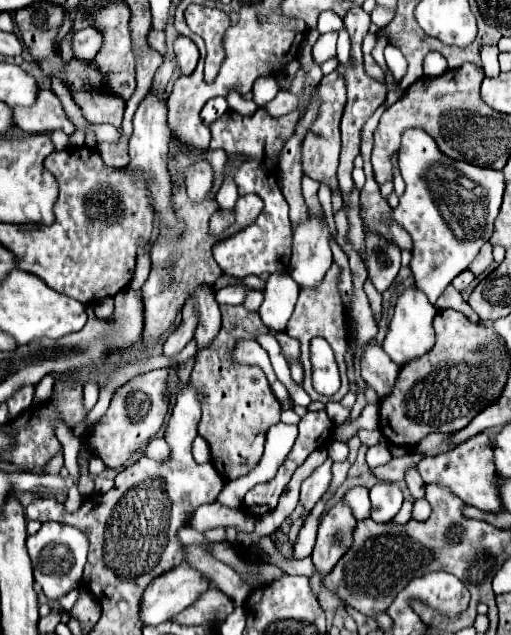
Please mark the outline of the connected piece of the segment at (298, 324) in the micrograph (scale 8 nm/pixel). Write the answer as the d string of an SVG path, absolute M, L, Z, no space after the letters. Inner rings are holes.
M333 264L325 278L321 280L321 284L317 284L315 288L301 288L299 292L299 300L295 304L295 312L287 324L287 334L291 334L293 338L297 338L301 342L301 364L305 368L305 382L303 382L303 388L305 392L311 396L311 400L321 400L322 403L328 402L340 402L343 397L349 392L349 380L347 380L347 374L345 374L345 362L343 362L343 354L345 354L345 348L347 348L347 342L349 342L349 322L347 322L347 312L343 308L343 302L341 302L341 296L339 296L339 290L337 290L337 276L339 276L339 266ZM313 336L323 336L329 346L333 348L335 352L335 360L339 364L339 372L341 372L341 388L339 392L333 396L324 396L319 394L315 388L313 388L313 382L311 382L311 352L309 352L309 342Z

